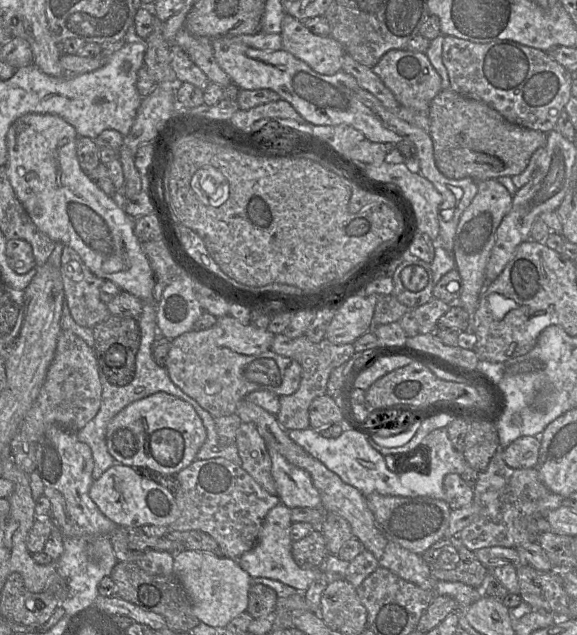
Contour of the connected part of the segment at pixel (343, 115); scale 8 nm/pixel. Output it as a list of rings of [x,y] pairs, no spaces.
[[[237,37],[214,38],[211,44],[216,62],[230,77],[231,81],[241,90],[270,89],[275,91],[281,99],[290,103],[309,123],[322,126],[349,125],[362,132],[365,139],[371,142],[402,144],[408,153],[412,152],[414,167],[424,178],[433,184],[434,188],[442,197],[438,210],[438,244],[442,245],[447,252],[452,253],[454,237],[460,216],[477,193],[477,181],[472,178],[450,179],[445,177],[435,164],[433,143],[427,131],[396,117],[388,111],[373,94],[361,88],[352,75],[343,70],[338,71],[334,75],[319,74],[311,69],[304,61],[283,49],[277,51],[255,49],[237,41]]]

